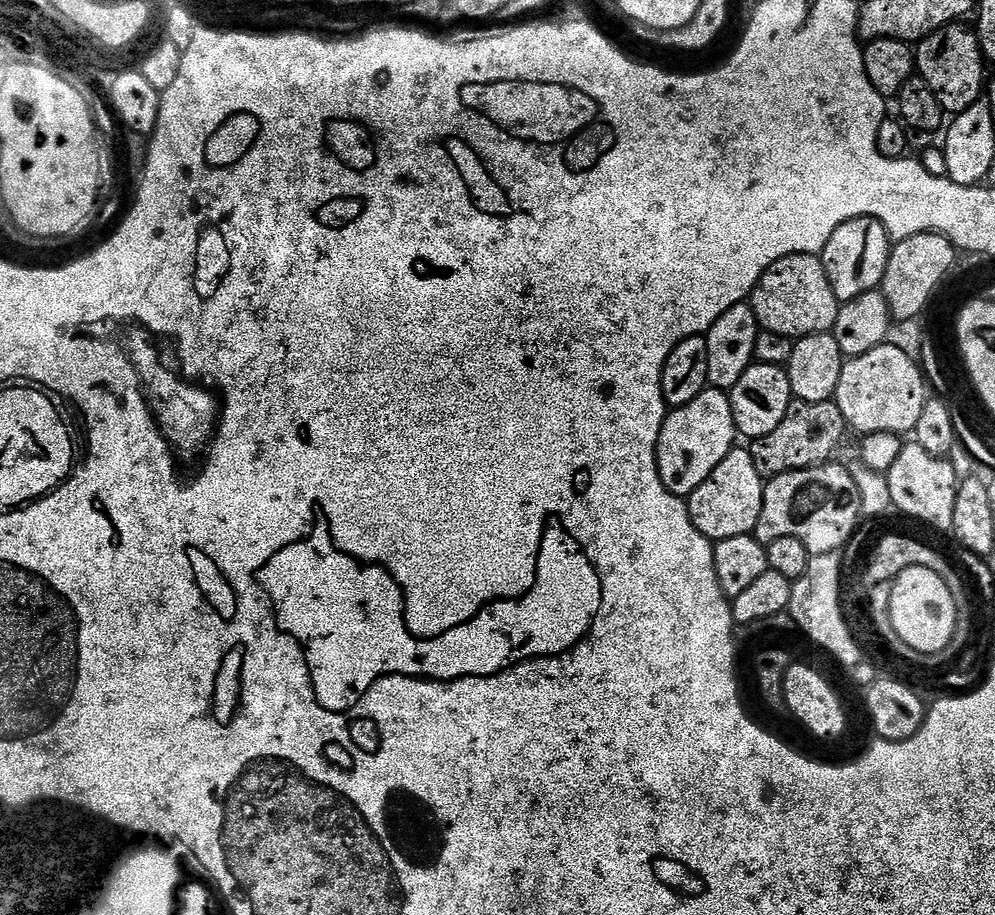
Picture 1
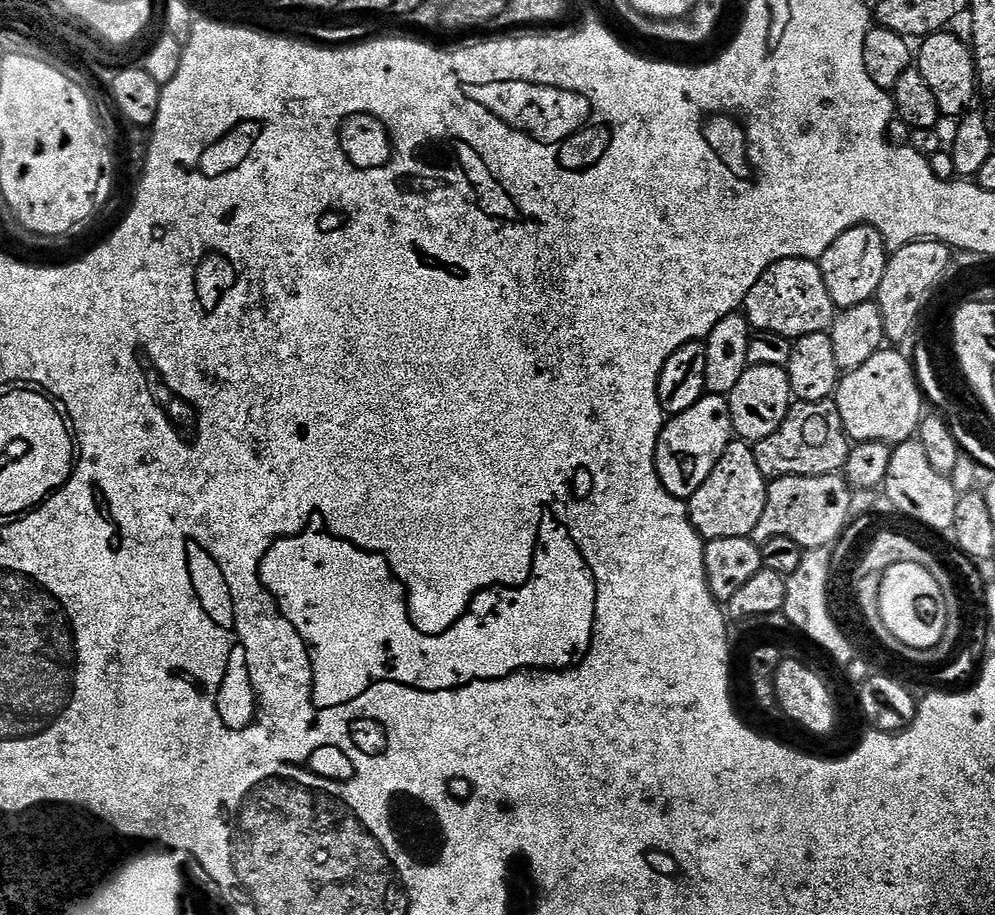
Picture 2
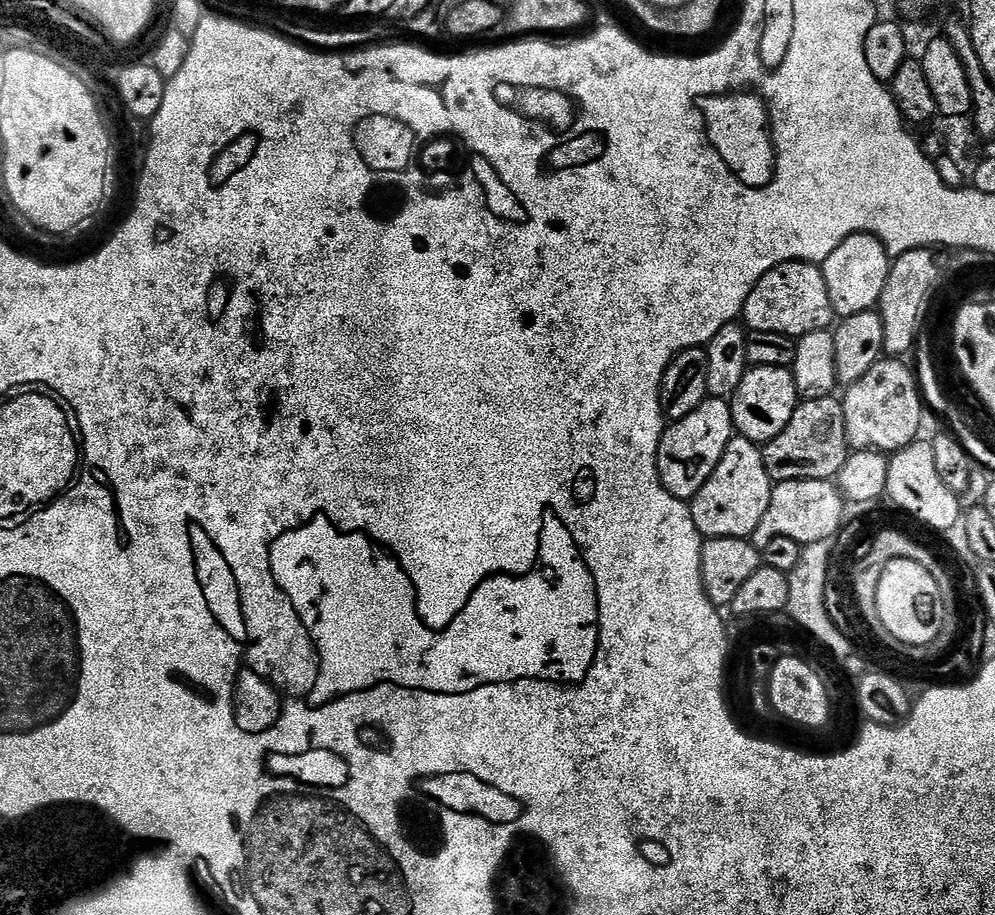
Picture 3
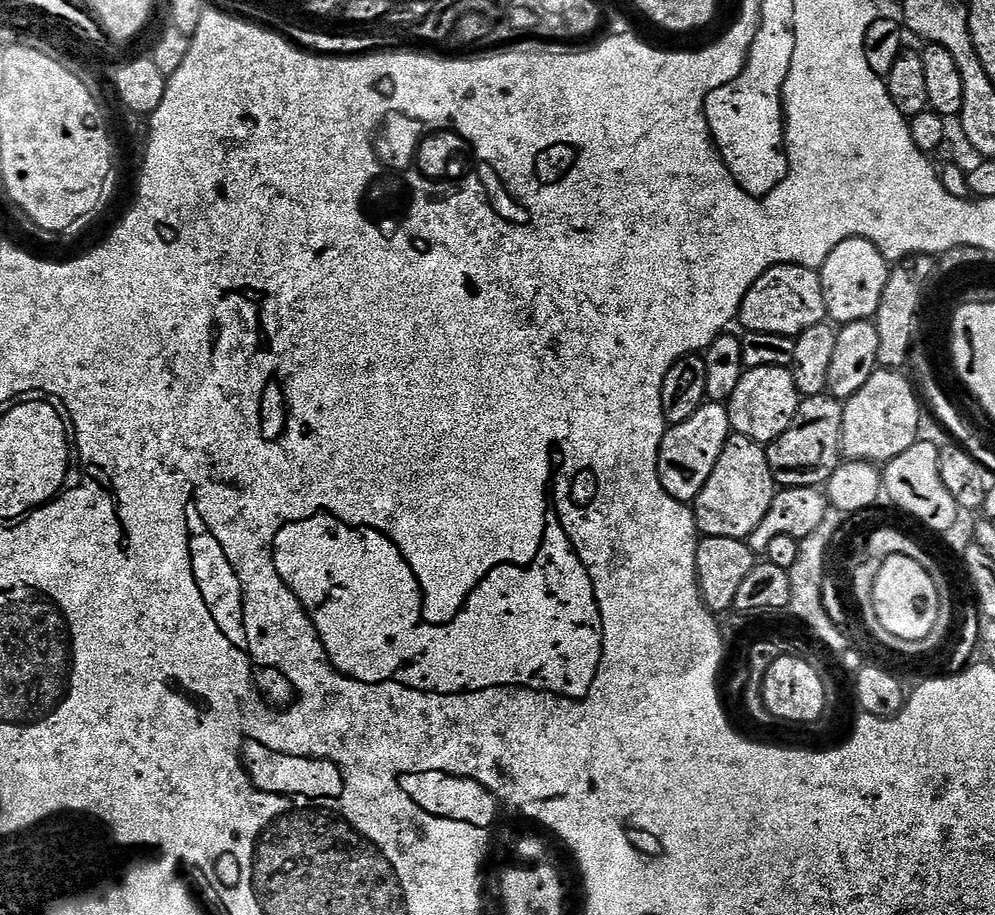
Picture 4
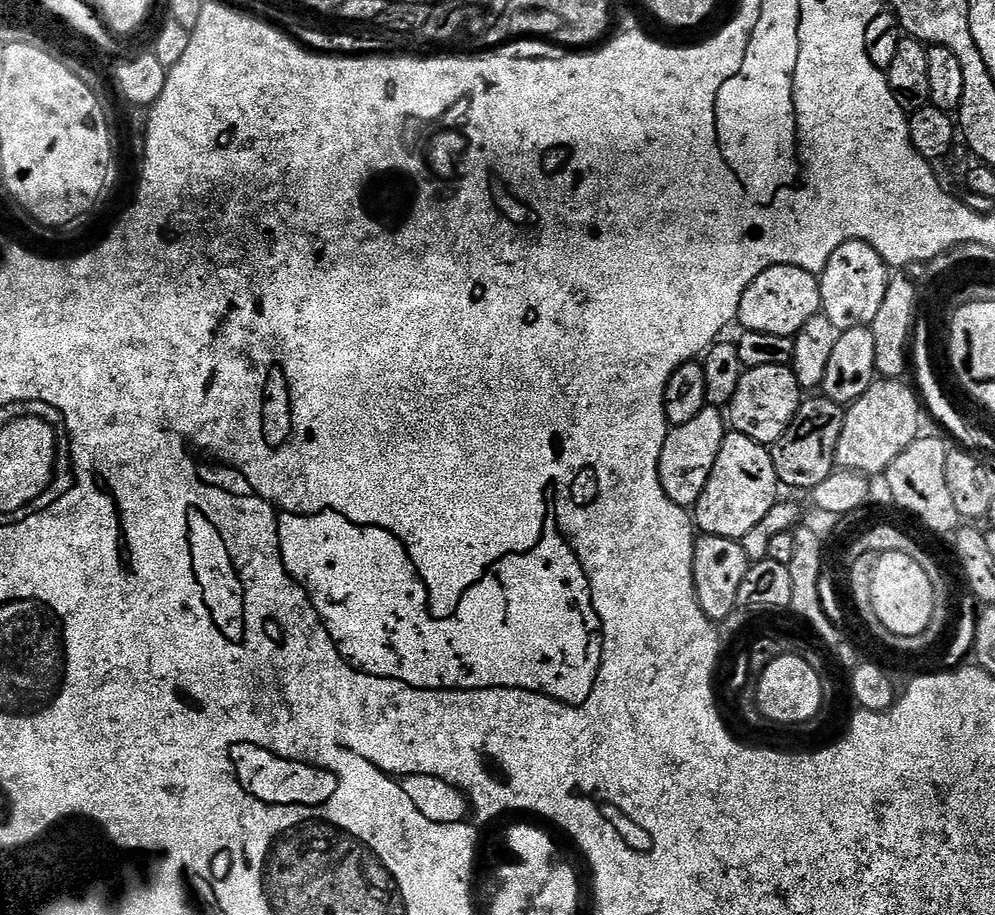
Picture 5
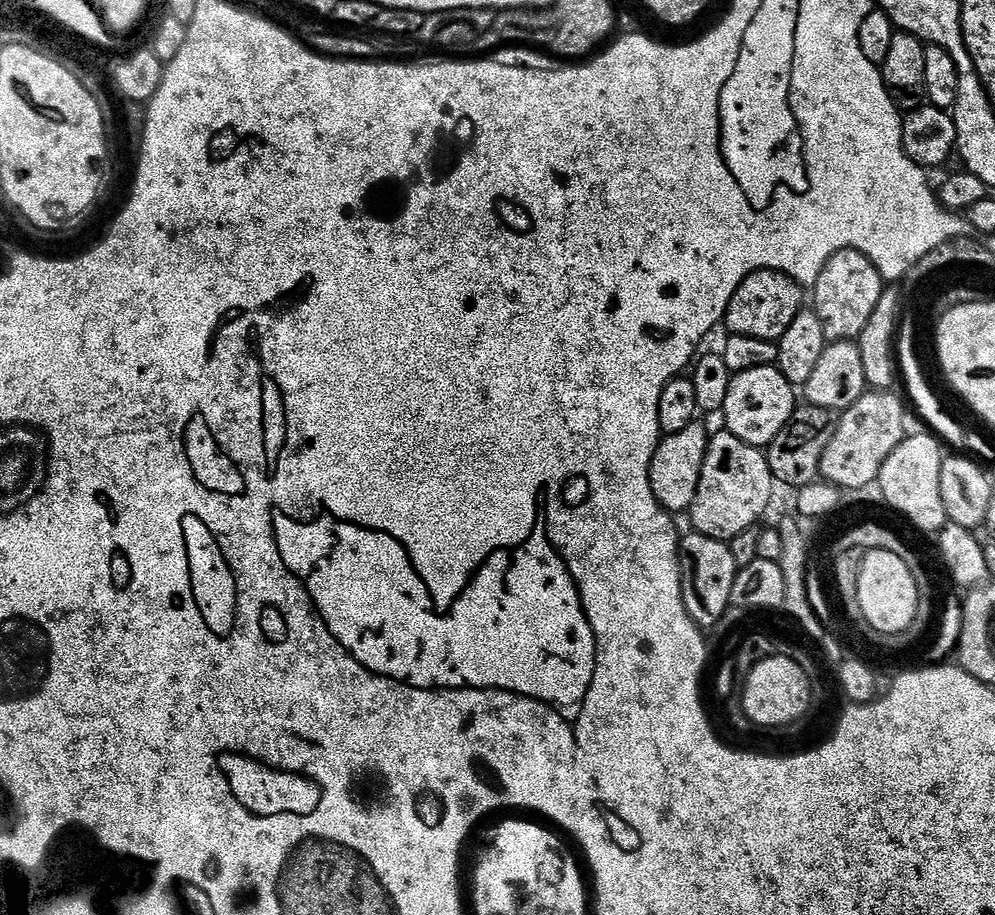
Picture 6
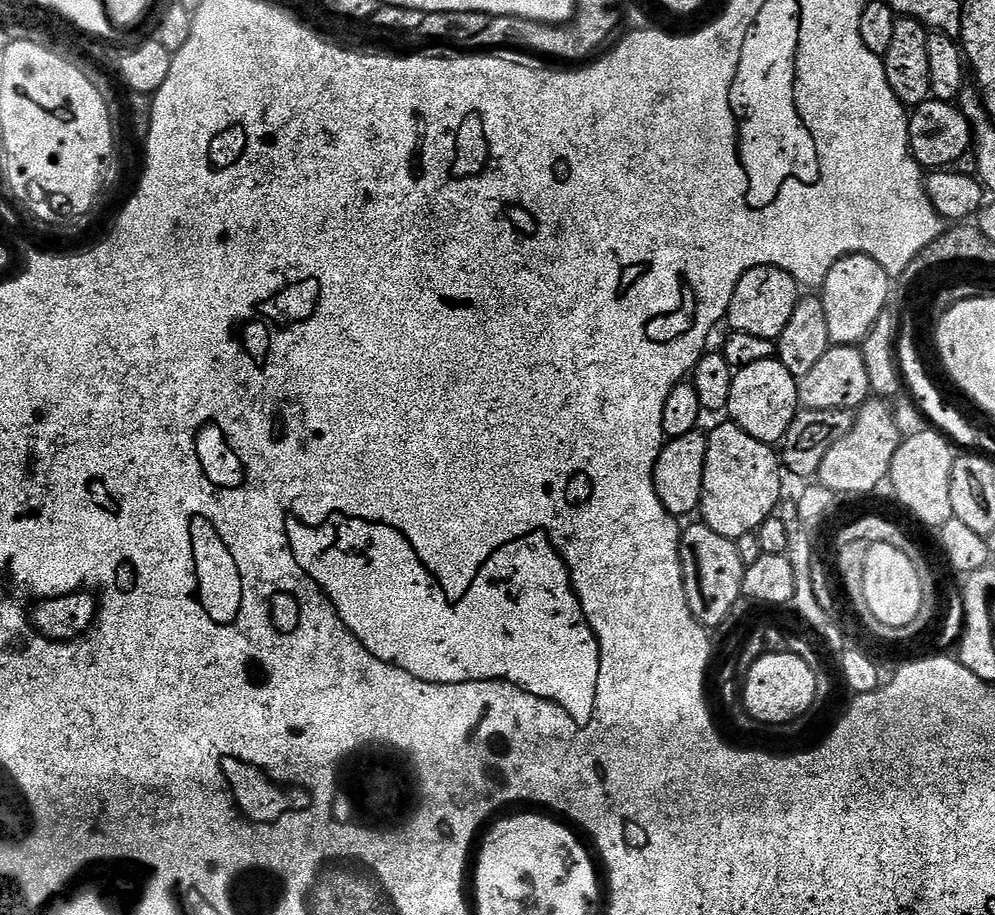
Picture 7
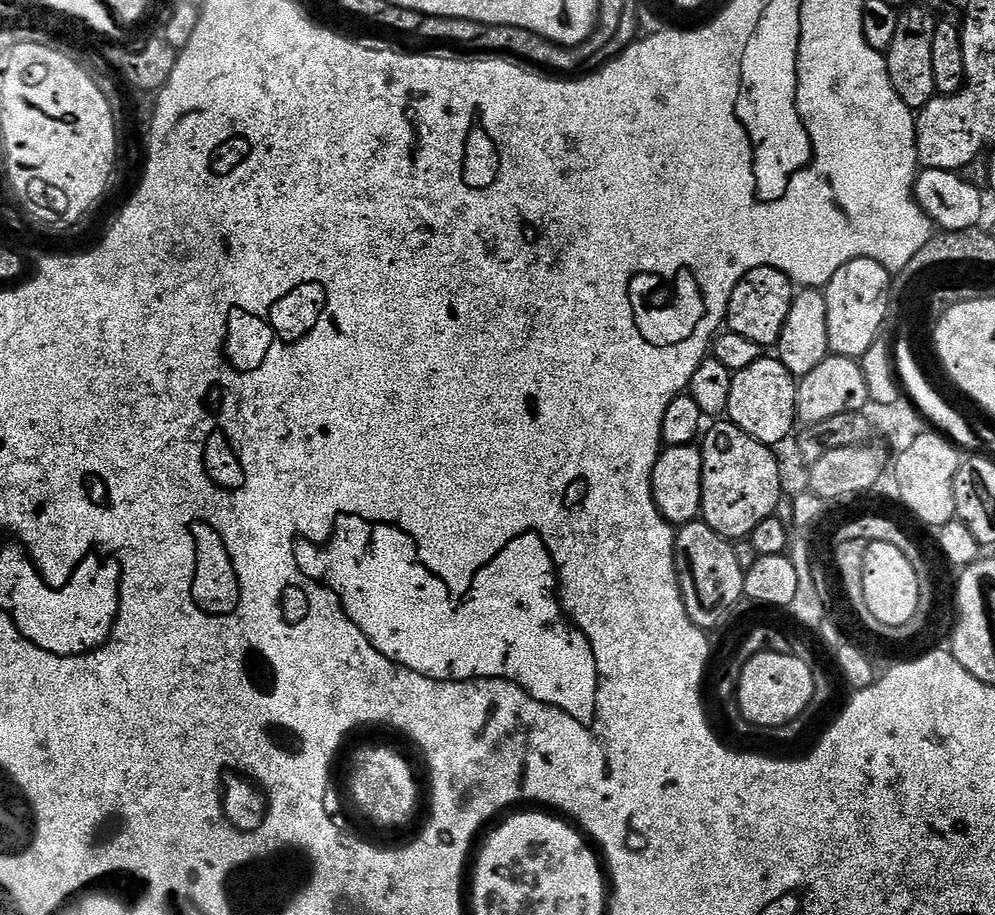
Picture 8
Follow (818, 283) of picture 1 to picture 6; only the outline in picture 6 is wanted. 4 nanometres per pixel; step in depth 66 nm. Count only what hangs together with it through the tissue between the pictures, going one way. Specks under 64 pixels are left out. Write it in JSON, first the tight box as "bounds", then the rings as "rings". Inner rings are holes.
{"bounds":[723,272,805,341],"rings":[[[755,272],[744,279],[734,298],[730,298],[730,306],[723,323],[728,324],[729,333],[737,336],[779,341],[780,336],[790,330],[790,322],[794,322],[794,318],[798,318],[805,307],[804,292],[805,289],[785,272]]]}

